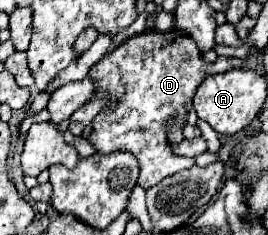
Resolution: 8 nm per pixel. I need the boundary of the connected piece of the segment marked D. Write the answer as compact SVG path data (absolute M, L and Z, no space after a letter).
M149 31L135 35L121 47L117 47L113 53L105 55L89 71L89 77L97 85L97 93L93 99L111 95L111 103L117 103L117 109L107 111L105 107L93 119L93 133L89 135L89 141L99 153L119 149L131 151L141 167L139 185L143 189L149 189L155 183L161 183L165 177L195 165L195 159L173 155L165 135L169 119L185 123L195 89L207 75L225 73L243 65L245 59L233 57L217 57L215 63L205 63L195 41L181 31Z

